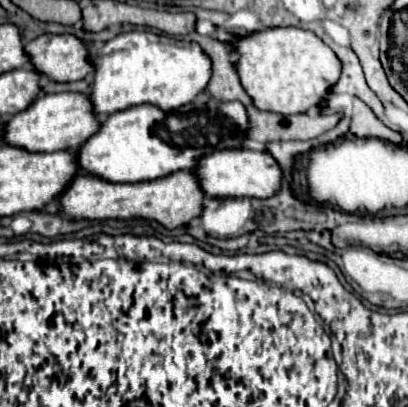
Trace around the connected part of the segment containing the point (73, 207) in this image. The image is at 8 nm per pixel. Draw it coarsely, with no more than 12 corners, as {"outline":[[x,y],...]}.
{"outline":[[188,170],[112,184],[78,172],[58,198],[70,220],[186,226],[204,192]]}

